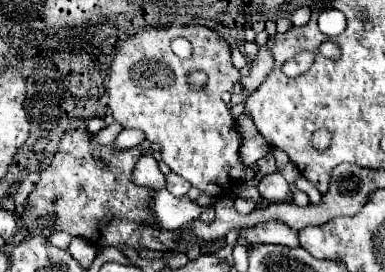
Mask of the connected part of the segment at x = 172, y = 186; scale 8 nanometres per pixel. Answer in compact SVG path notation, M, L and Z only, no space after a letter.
M168 174L168 176L166 176L166 190L168 190L172 196L186 196L188 190L190 190L190 184L188 184L184 178L176 176L176 174Z

